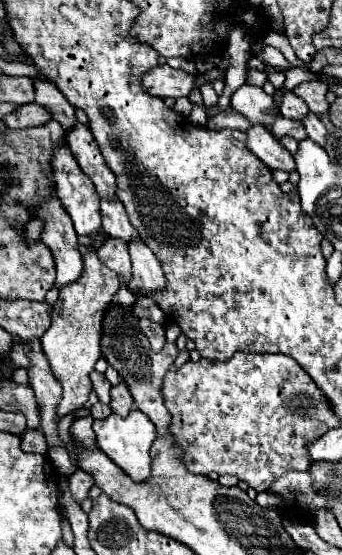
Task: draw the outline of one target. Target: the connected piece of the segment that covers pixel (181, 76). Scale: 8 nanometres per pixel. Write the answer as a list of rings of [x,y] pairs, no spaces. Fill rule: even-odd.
[[[162,64],[144,72],[142,88],[158,98],[166,98],[166,96],[180,98],[180,96],[188,96],[190,90],[194,88],[194,76],[182,70],[174,70],[168,64]]]

